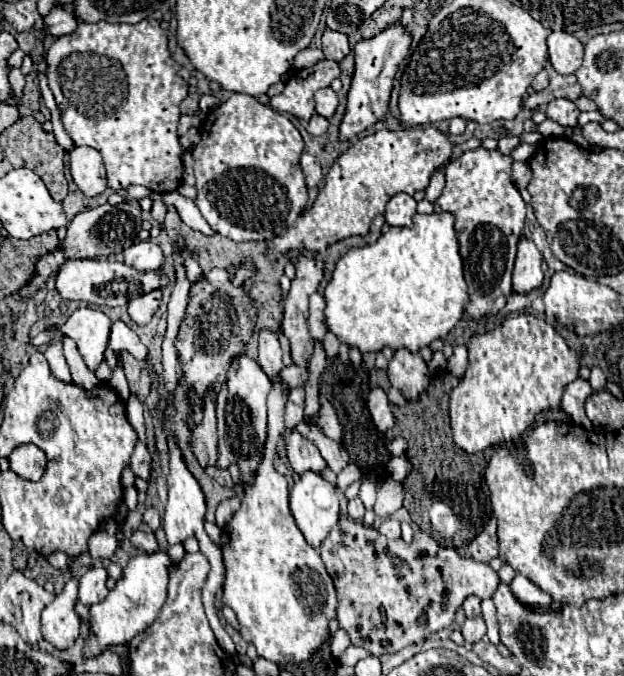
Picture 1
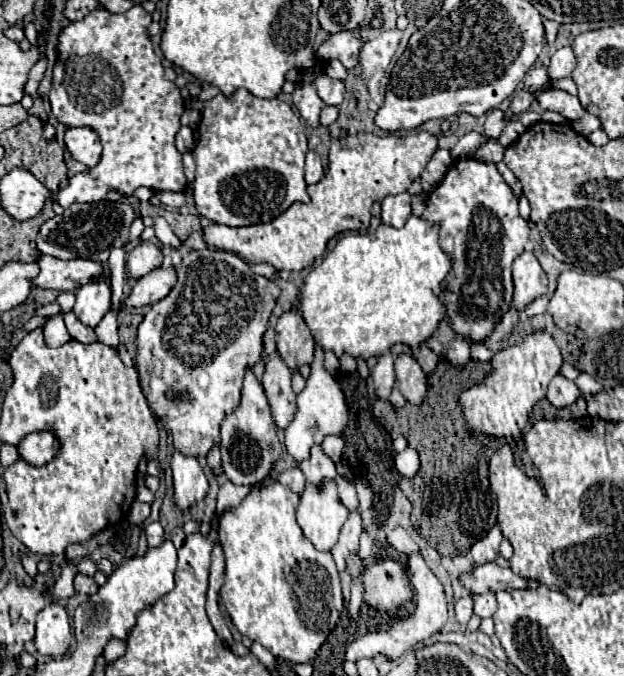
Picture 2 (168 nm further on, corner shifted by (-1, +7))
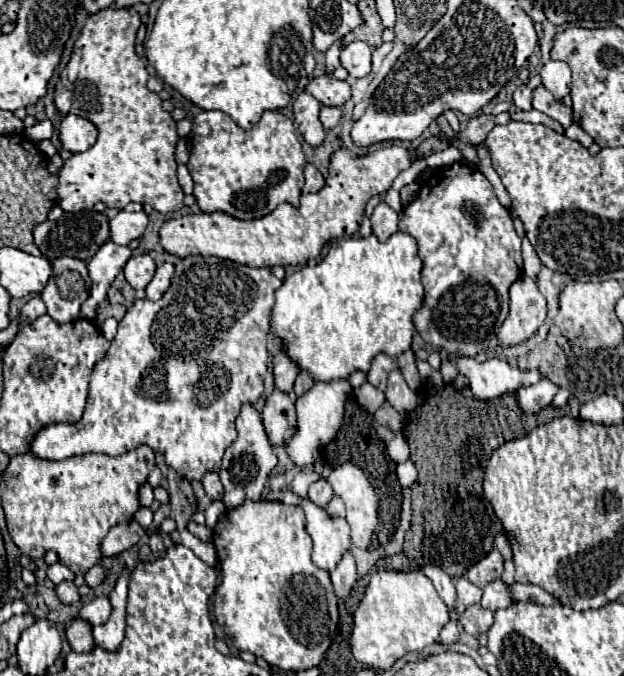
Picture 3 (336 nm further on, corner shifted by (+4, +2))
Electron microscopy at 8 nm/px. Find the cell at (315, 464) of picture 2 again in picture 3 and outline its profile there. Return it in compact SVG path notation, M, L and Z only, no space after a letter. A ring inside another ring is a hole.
M324 479L314 481L314 483L310 485L310 489L308 489L308 499L310 499L314 505L318 505L318 507L326 507L326 505L330 503L332 495L334 495L334 493L332 493L330 485L328 485Z

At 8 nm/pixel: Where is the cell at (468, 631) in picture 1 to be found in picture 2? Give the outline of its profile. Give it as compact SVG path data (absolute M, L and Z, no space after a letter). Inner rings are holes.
M491 592L475 596L475 608L473 608L473 614L477 614L479 618L493 616L493 614L495 614L495 608L497 608L497 602L495 602L495 596L493 596Z

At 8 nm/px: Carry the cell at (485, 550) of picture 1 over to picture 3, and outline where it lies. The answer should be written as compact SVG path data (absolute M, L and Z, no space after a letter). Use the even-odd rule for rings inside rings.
M494 549L494 551L488 553L482 561L478 561L478 563L466 573L466 577L468 577L468 581L474 583L476 587L486 587L490 581L500 579L500 575L502 575L502 563L504 563L502 555L498 553L498 549Z

